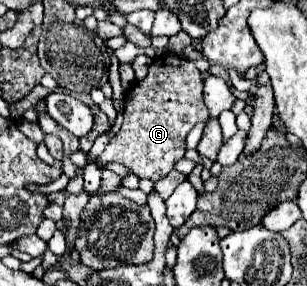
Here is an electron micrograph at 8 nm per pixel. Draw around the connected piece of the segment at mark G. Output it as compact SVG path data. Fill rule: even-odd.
M176 54L154 58L148 76L126 92L124 122L106 150L98 156L98 164L120 162L130 168L138 178L148 178L158 182L174 164L186 154L186 136L198 124L208 120L208 108L202 100L202 72L192 60L180 58Z

